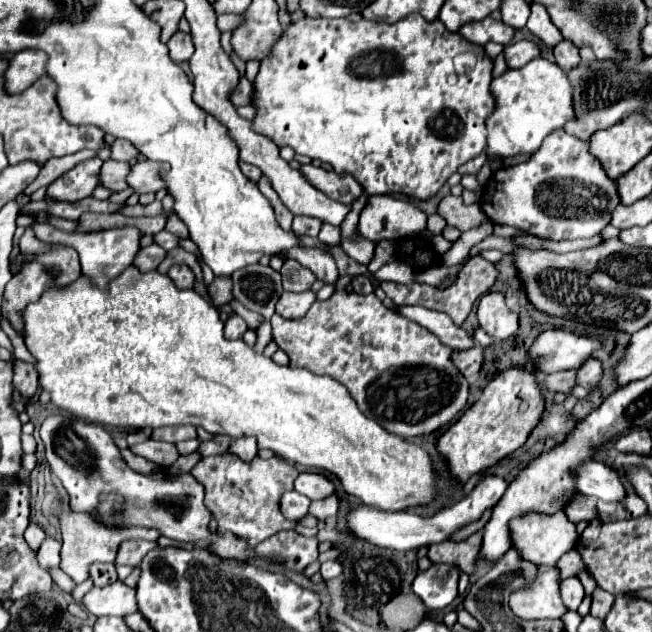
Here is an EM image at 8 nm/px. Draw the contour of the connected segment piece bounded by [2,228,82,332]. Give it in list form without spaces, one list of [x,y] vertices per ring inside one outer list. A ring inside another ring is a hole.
[[[28,228],[24,232],[24,236],[20,238],[20,254],[30,256],[32,260],[24,262],[20,272],[16,272],[12,276],[12,280],[6,284],[4,302],[2,302],[2,314],[10,320],[10,324],[18,332],[22,328],[22,310],[26,308],[28,302],[36,302],[46,288],[70,284],[72,280],[76,280],[82,274],[80,262],[78,262],[78,252],[74,248],[64,246],[64,244],[46,244],[46,242],[38,240]]]

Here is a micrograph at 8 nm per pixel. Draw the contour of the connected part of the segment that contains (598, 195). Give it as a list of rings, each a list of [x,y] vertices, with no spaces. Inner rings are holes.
[[[556,130],[548,136],[548,140],[544,140],[540,152],[530,156],[526,162],[494,172],[488,184],[484,186],[480,206],[484,208],[484,212],[488,212],[488,218],[494,224],[516,226],[540,238],[572,240],[596,236],[610,222],[610,214],[618,202],[620,198],[616,192],[616,184],[600,168],[600,162],[588,152],[588,142],[576,140],[576,136],[570,136],[564,130]]]

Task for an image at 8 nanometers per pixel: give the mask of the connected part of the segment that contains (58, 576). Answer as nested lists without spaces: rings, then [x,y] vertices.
[[[53,568],[49,570],[53,581],[65,592],[71,593],[76,587],[73,580],[64,573],[60,568]]]

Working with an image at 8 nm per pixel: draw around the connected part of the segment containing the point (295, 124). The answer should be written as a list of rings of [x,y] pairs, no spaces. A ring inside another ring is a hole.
[[[412,14],[412,16],[406,16],[404,20],[388,24],[388,22],[370,22],[364,18],[358,22],[350,22],[346,18],[328,20],[328,18],[308,18],[306,16],[298,22],[294,22],[284,32],[284,36],[280,38],[280,44],[276,44],[276,48],[272,48],[272,54],[274,56],[268,56],[268,60],[260,64],[260,72],[254,80],[254,104],[258,106],[258,114],[254,118],[254,128],[258,132],[270,136],[278,146],[290,146],[290,148],[294,148],[296,154],[310,156],[312,160],[318,158],[322,162],[332,164],[332,168],[336,172],[352,174],[370,196],[374,196],[374,194],[404,194],[404,196],[412,196],[416,200],[428,200],[428,198],[438,194],[438,190],[446,184],[446,180],[462,164],[466,164],[474,156],[482,154],[488,146],[486,120],[496,110],[496,98],[490,90],[494,60],[484,52],[482,46],[464,40],[458,32],[446,30],[446,26],[440,24],[440,20],[426,22],[420,14]],[[462,52],[474,52],[478,56],[478,62],[476,62],[472,72],[466,72],[466,74],[456,72],[454,56],[462,54]]]

